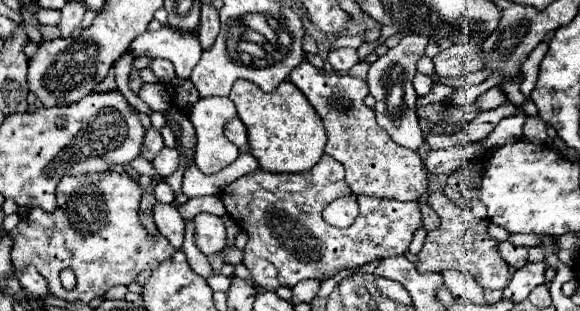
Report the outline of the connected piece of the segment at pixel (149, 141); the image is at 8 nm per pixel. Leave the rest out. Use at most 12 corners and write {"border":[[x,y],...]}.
{"border":[[148,128],[140,156],[152,162],[162,148],[160,132]]}

